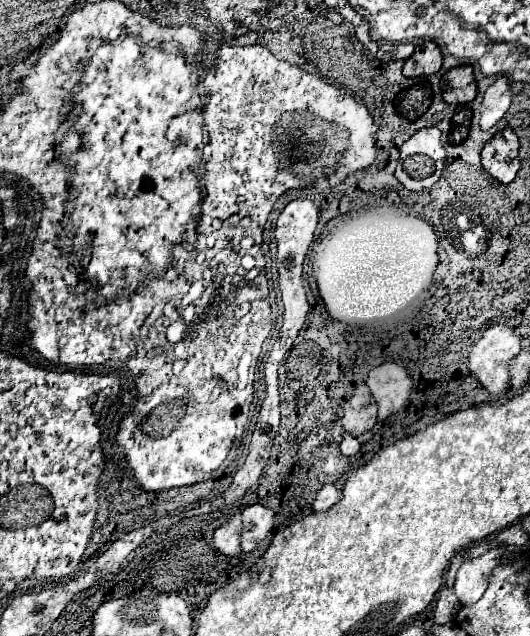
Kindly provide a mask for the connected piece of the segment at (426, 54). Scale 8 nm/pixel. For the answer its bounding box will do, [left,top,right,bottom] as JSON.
[404,42,442,78]

